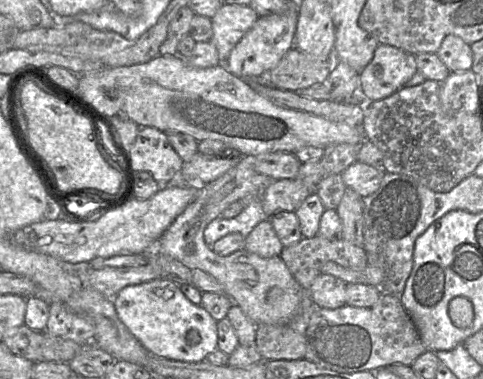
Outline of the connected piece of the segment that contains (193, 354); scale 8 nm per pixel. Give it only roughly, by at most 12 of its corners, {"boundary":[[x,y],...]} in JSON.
{"boundary":[[180,287],[123,288],[116,313],[152,354],[199,362],[217,321]]}

